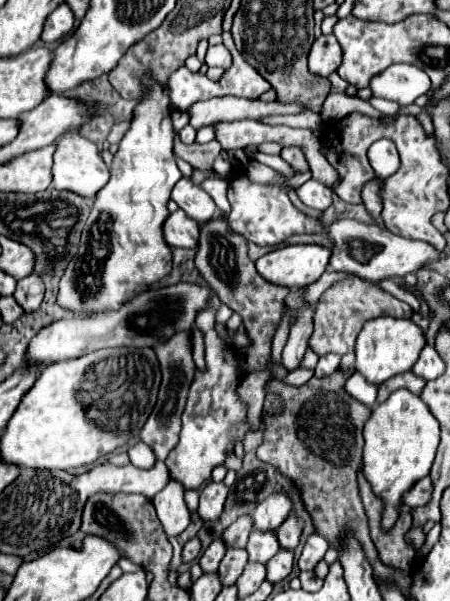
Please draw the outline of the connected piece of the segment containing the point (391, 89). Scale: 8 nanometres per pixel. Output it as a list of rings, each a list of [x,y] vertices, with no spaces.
[[[399,63],[375,75],[369,87],[373,91],[373,97],[387,97],[391,101],[411,105],[419,95],[429,91],[431,79],[423,69]]]

